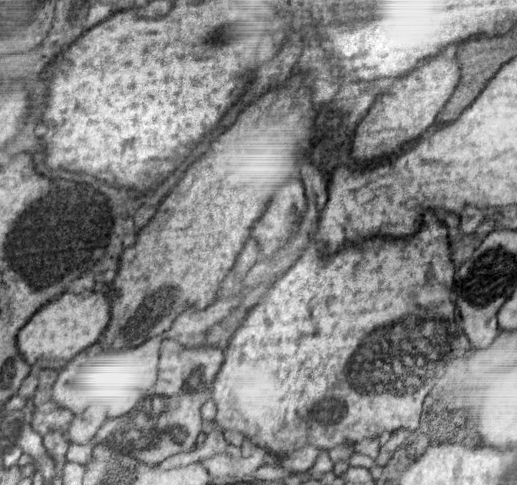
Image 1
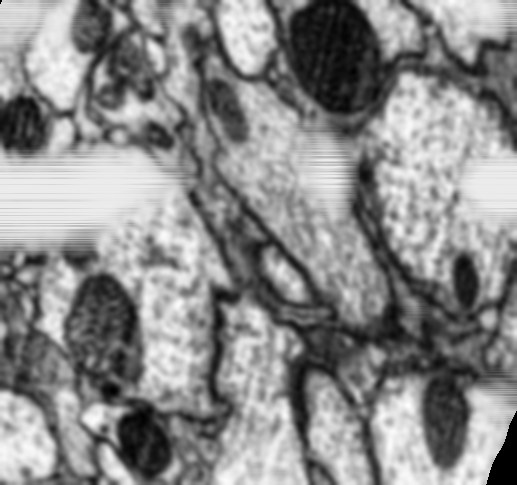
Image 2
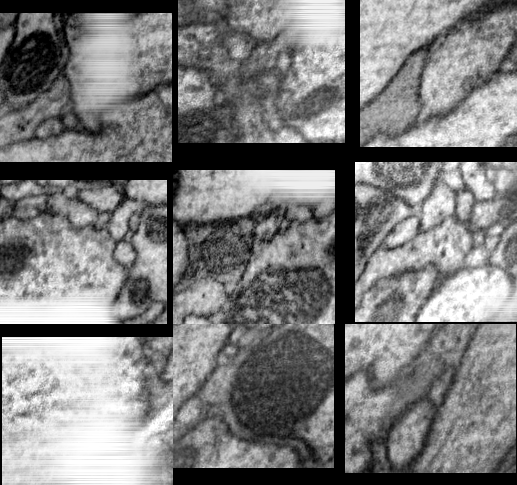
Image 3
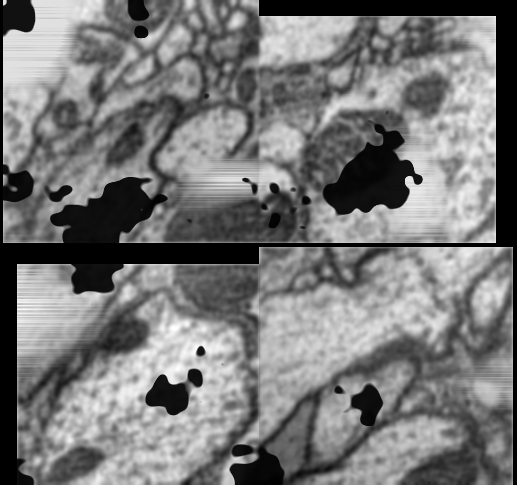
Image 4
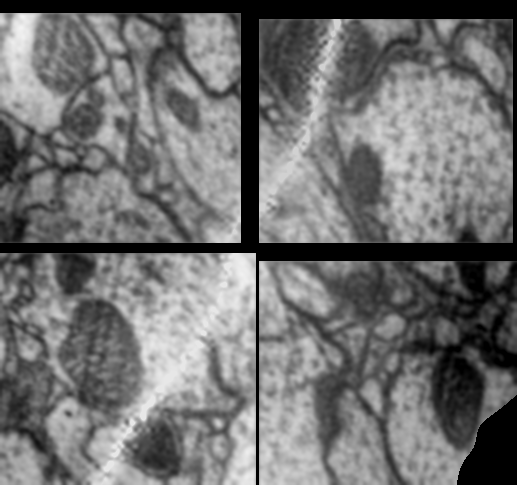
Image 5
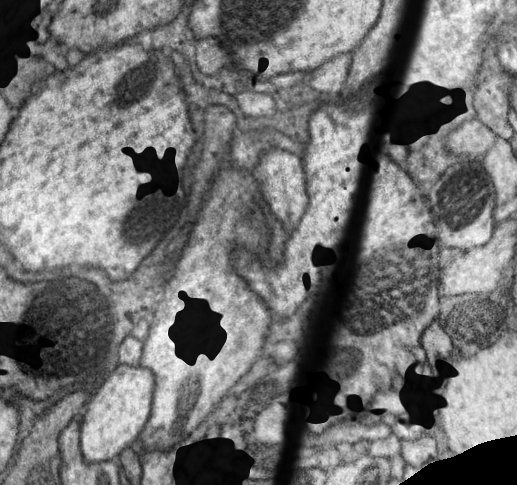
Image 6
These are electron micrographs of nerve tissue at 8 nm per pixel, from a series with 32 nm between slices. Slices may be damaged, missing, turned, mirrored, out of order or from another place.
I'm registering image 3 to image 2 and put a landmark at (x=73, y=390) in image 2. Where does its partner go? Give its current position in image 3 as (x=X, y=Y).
(x=212, y=300)

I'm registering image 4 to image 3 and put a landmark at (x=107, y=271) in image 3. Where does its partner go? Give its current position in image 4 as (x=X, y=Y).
(x=30, y=91)

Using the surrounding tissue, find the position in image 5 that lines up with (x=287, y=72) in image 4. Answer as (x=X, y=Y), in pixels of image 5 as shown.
(x=3, y=394)

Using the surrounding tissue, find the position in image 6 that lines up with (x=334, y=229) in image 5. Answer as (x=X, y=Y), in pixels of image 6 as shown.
(x=220, y=206)

